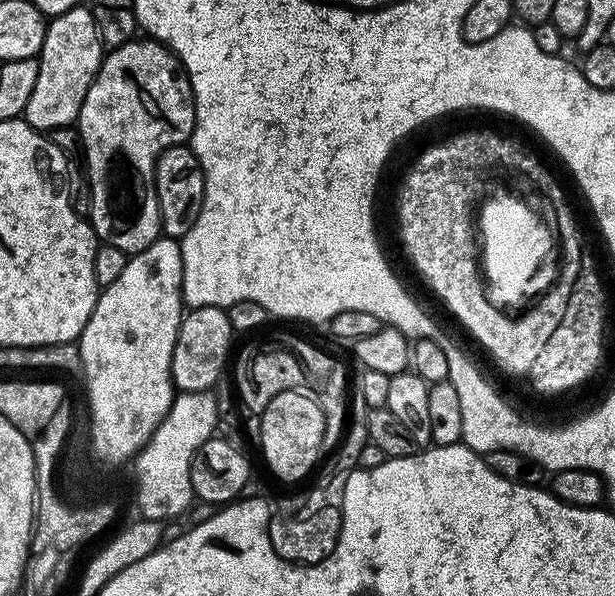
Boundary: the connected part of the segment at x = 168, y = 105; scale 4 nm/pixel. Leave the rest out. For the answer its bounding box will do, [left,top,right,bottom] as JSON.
[76,38,194,254]

